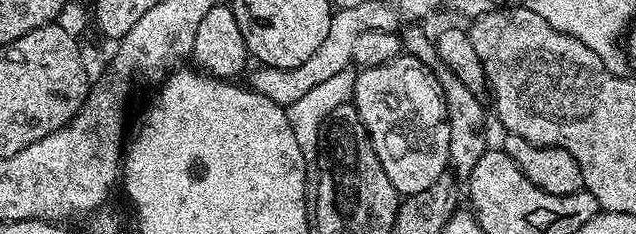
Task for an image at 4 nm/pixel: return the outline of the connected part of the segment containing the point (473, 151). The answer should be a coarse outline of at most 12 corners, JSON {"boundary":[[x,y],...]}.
{"boundary":[[417,23],[404,52],[439,79],[451,127],[449,169],[468,179],[484,155],[485,109]]}

